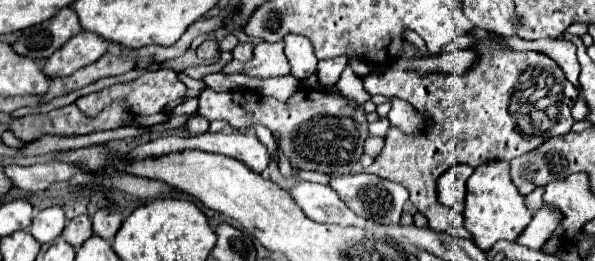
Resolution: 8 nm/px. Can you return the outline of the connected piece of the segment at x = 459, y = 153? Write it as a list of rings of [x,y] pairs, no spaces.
[[[475,28],[473,34],[479,38],[475,44],[477,50],[477,64],[463,76],[445,76],[445,74],[433,74],[433,76],[419,76],[411,70],[389,70],[385,74],[369,74],[363,78],[363,84],[367,92],[381,94],[385,98],[401,98],[409,102],[413,108],[423,112],[427,118],[431,118],[431,126],[421,136],[405,136],[399,130],[389,130],[383,152],[375,158],[375,162],[365,168],[369,174],[377,174],[381,178],[399,182],[409,192],[409,200],[413,206],[427,216],[429,228],[437,232],[445,232],[449,236],[457,238],[469,238],[469,232],[463,226],[463,212],[465,204],[456,204],[451,208],[445,208],[439,204],[435,194],[437,178],[449,170],[455,164],[471,164],[473,168],[491,160],[513,160],[515,156],[527,154],[541,146],[547,138],[567,134],[571,130],[571,124],[575,122],[571,118],[571,108],[577,100],[577,88],[565,80],[565,74],[561,68],[545,54],[539,52],[509,52],[503,50],[497,42],[487,40],[487,32]]]

